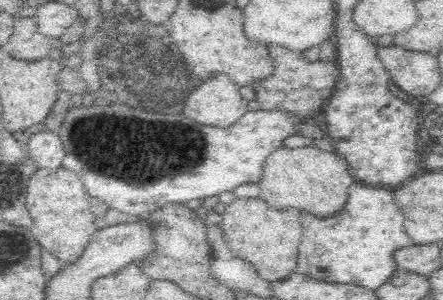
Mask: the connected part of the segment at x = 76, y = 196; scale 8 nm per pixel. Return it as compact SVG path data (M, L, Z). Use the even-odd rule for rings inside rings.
M58 168L54 174L48 174L48 170L38 170L30 178L26 208L34 222L32 234L44 250L54 254L65 266L74 264L82 256L86 244L96 232L94 216L88 206L90 200L80 178L66 168Z

